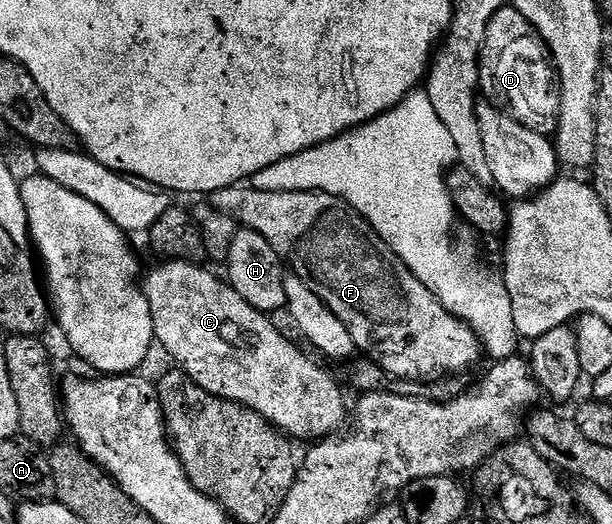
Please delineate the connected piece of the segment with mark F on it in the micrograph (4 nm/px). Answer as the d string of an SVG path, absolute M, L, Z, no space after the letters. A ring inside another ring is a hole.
M238 185L214 191L211 196L211 204L217 211L222 211L224 214L236 219L244 230L254 231L259 233L259 237L265 238L271 244L271 249L275 249L275 253L280 257L282 264L292 274L301 278L325 302L327 309L331 309L331 313L335 313L335 317L339 317L339 321L343 321L343 325L347 325L347 333L351 333L354 348L358 352L364 353L374 363L378 363L385 370L386 376L393 378L394 375L397 381L422 381L421 379L433 381L438 377L457 377L462 374L460 371L465 371L468 367L475 366L480 359L483 359L481 338L462 319L455 317L447 309L443 309L443 305L435 297L435 293L431 293L431 289L427 289L427 285L423 285L423 281L419 281L419 277L415 277L415 273L411 273L411 269L407 269L407 265L403 265L403 261L391 249L391 245L387 245L387 241L383 241L383 237L379 237L379 233L375 233L372 225L347 201L322 191L271 193L270 191L255 189L252 185Z

